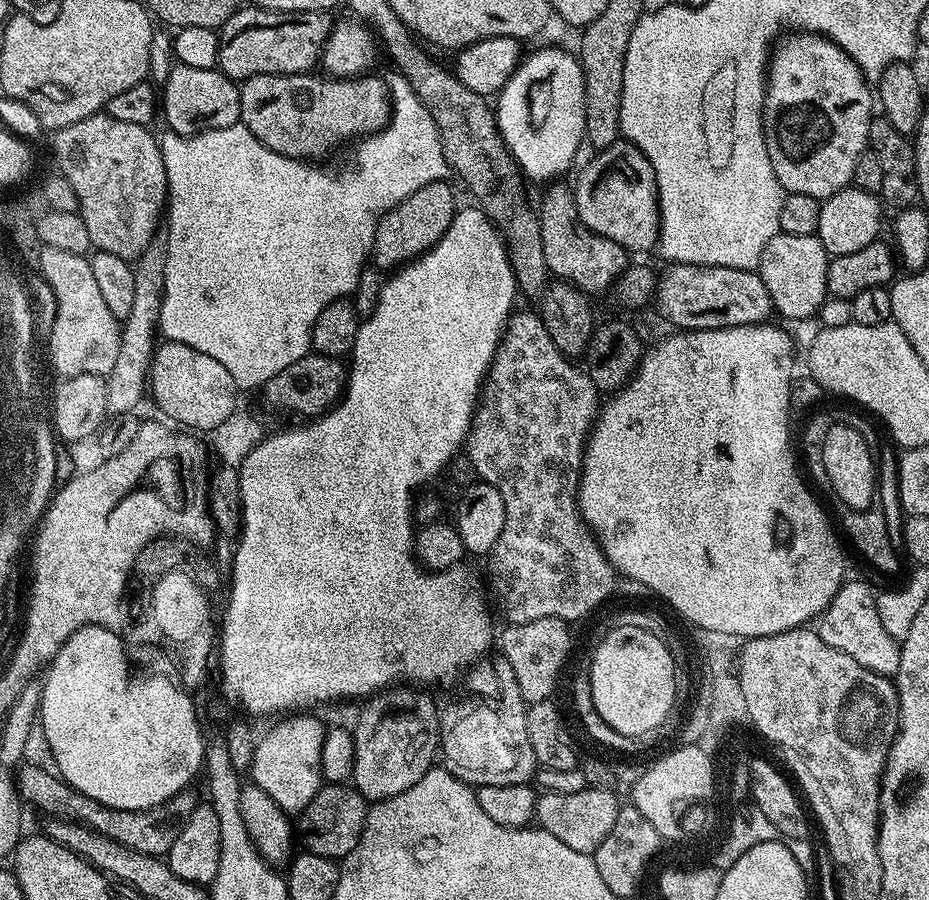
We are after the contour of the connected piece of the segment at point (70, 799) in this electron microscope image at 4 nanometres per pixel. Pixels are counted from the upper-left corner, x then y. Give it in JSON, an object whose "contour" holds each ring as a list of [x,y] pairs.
{"contour":[[[21,763],[14,773],[16,792],[28,808],[37,808],[38,811],[45,812],[45,817],[48,818],[74,820],[98,834],[106,834],[106,838],[130,850],[138,850],[138,854],[167,857],[170,846],[174,846],[174,838],[178,838],[180,827],[186,822],[186,818],[190,818],[198,803],[198,797],[192,790],[185,790],[174,794],[174,798],[170,798],[165,804],[159,804],[156,808],[137,812],[118,810],[102,802],[94,802],[94,798],[76,792],[65,780],[61,780],[55,771],[47,772],[36,764],[28,763]]]}

